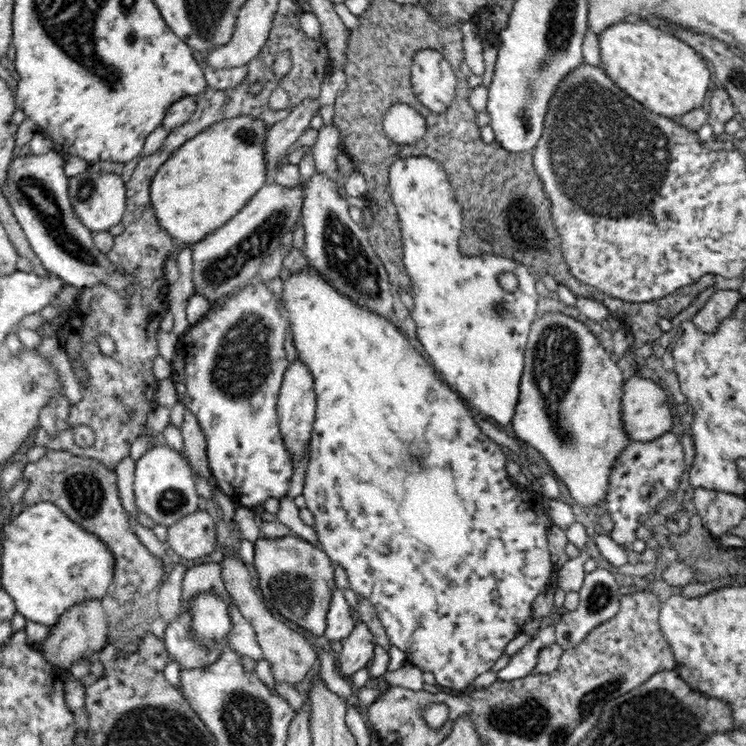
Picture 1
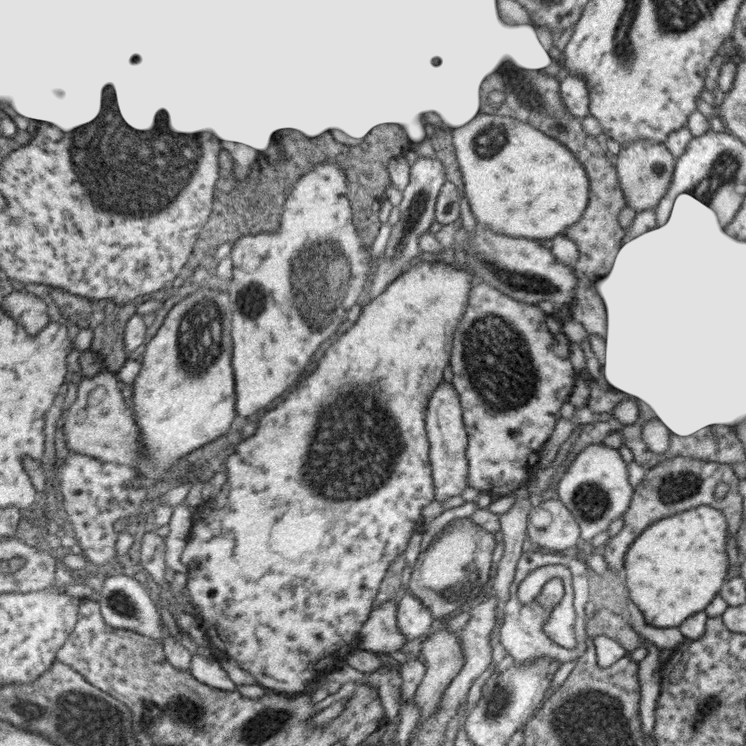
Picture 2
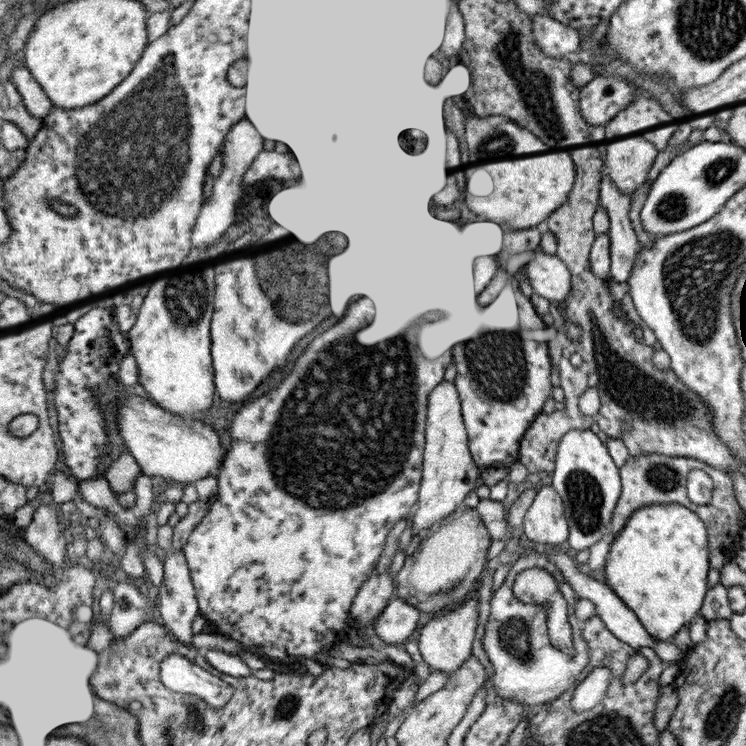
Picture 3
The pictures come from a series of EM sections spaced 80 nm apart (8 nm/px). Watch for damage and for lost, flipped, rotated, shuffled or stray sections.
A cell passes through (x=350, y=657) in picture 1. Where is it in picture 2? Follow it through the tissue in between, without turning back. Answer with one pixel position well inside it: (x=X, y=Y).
(x=380, y=633)

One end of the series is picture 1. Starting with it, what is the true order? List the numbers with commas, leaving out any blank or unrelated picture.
1, 2, 3

